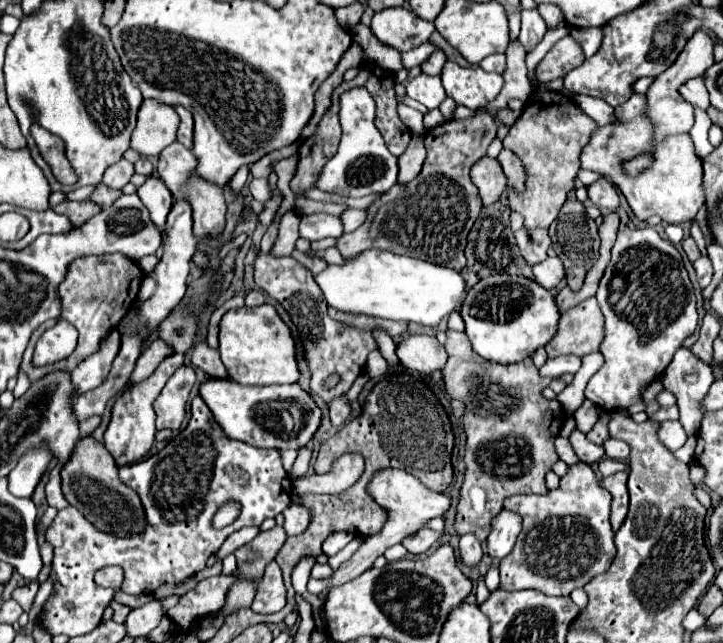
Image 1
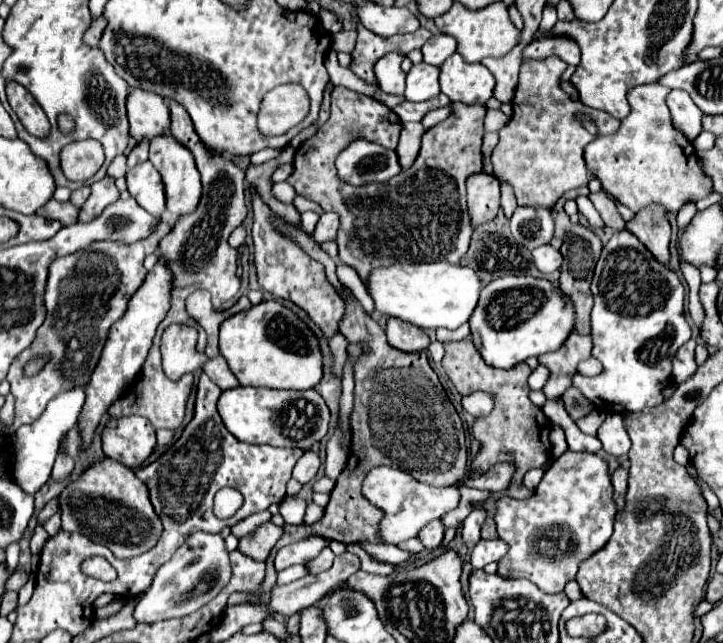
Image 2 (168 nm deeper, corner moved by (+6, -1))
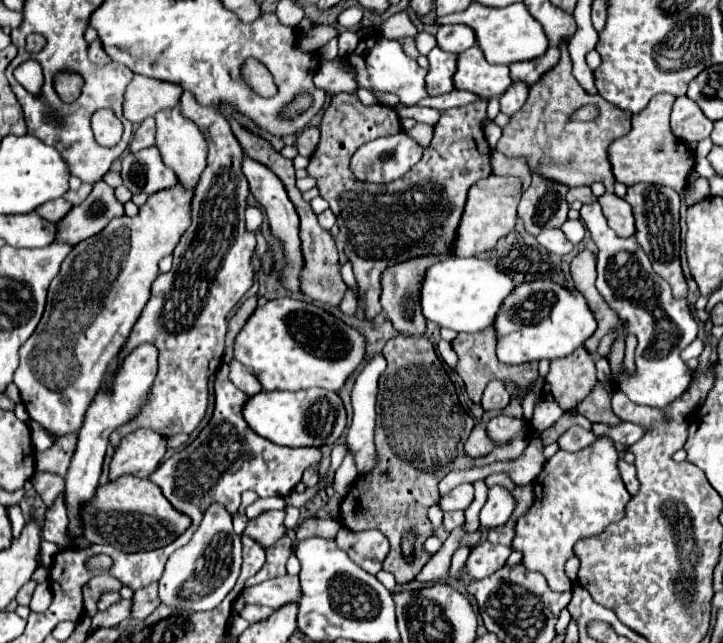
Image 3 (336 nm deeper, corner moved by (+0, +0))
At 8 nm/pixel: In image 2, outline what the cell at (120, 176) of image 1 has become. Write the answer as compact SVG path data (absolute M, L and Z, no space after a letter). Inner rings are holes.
M105 176L99 182L91 184L91 196L87 198L87 202L83 204L83 208L79 210L77 222L91 222L93 218L97 218L109 204L119 200L119 190L115 186L115 180Z

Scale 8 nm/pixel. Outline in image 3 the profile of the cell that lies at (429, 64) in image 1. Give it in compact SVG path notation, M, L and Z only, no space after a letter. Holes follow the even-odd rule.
M441 25L437 31L437 45L447 53L463 53L475 45L475 33L467 25Z

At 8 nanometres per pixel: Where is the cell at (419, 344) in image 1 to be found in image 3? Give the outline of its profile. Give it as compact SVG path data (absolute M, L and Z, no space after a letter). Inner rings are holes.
M417 257L411 261L399 263L391 269L387 269L387 273L383 273L381 305L383 305L383 311L387 313L387 317L391 319L393 327L403 335L425 335L427 323L419 309L419 277L423 277L423 269L427 269L427 265L433 265L435 259L437 257L427 257L427 259Z

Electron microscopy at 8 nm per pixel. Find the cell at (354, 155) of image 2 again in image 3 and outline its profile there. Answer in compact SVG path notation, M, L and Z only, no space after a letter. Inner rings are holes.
M401 131L361 145L351 157L351 171L361 181L389 183L403 177L421 155L423 149Z

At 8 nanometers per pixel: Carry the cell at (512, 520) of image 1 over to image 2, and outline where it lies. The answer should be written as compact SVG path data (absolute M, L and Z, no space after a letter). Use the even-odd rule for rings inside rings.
M483 540L477 542L471 550L471 566L473 570L481 570L485 568L489 562L497 562L507 554L509 546L503 540Z

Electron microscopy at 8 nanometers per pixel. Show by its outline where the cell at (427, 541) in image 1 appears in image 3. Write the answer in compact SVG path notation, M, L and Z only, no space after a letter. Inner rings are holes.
M451 511L451 513L447 513L447 515L443 517L443 529L445 529L447 533L451 533L453 529L461 527L461 525L463 525L463 521L465 521L463 511Z

